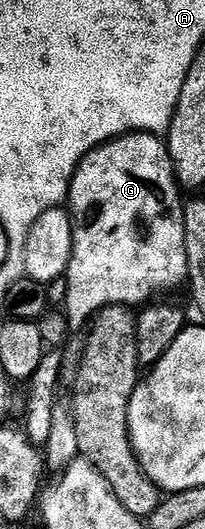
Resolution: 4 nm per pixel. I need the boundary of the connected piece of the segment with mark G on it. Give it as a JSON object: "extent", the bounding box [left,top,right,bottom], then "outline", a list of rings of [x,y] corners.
{"extent":[63,133,188,324],"outline":[[[129,133],[118,139],[110,139],[88,152],[76,166],[76,172],[72,175],[72,182],[68,185],[66,207],[72,217],[72,256],[68,262],[66,278],[66,301],[63,310],[66,312],[69,324],[80,322],[87,324],[103,307],[125,306],[135,308],[135,303],[144,305],[149,302],[159,291],[172,291],[175,287],[183,288],[188,278],[188,262],[186,261],[186,249],[184,248],[184,208],[182,206],[181,190],[178,188],[172,160],[168,158],[168,149],[165,140],[156,133]]]}

